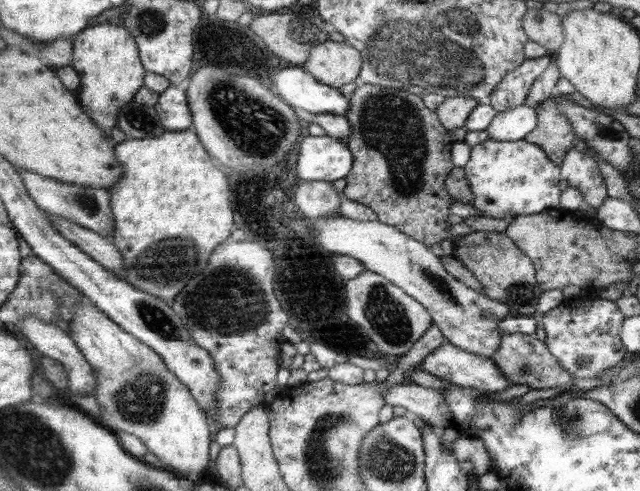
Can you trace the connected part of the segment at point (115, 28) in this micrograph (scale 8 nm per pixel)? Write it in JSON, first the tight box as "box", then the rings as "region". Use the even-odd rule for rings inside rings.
{"box":[71,20,147,130],"region":[[[118,20],[115,23],[103,22],[93,24],[80,34],[73,37],[72,60],[71,67],[76,68],[80,72],[81,86],[77,93],[80,103],[84,105],[88,111],[88,115],[96,121],[100,127],[111,130],[117,127],[117,115],[127,105],[134,101],[135,93],[144,86],[144,75],[147,69],[143,66],[140,59],[139,45],[135,41],[135,37],[124,27],[123,23]]]}

